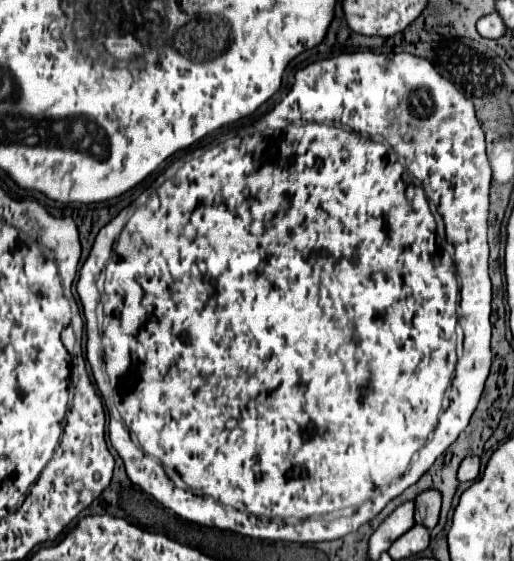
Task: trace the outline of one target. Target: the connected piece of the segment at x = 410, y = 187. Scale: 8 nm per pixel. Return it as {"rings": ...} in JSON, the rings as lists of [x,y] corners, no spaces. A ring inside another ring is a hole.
{"rings":[[[360,50],[352,53],[341,53],[338,56],[334,56],[334,58],[326,58],[326,60],[314,62],[314,64],[310,64],[310,66],[306,66],[306,68],[302,68],[302,70],[296,72],[296,80],[294,80],[292,90],[288,92],[288,96],[284,98],[284,102],[280,102],[272,110],[272,114],[280,116],[280,118],[294,118],[294,126],[288,124],[282,130],[272,130],[270,128],[270,130],[264,130],[264,132],[254,132],[254,134],[250,134],[246,138],[230,138],[230,140],[226,141],[225,136],[223,136],[215,139],[206,148],[197,147],[189,151],[187,156],[185,154],[181,159],[174,163],[172,162],[166,171],[161,173],[150,187],[145,190],[151,192],[150,195],[141,194],[130,204],[135,203],[136,205],[133,214],[132,208],[128,208],[129,206],[127,206],[112,222],[108,222],[98,232],[98,236],[94,240],[94,246],[90,250],[90,256],[86,258],[86,262],[80,268],[80,278],[78,278],[76,290],[78,290],[80,302],[82,302],[82,310],[84,310],[84,318],[86,318],[86,361],[92,366],[91,370],[94,380],[96,380],[96,386],[98,386],[98,390],[100,390],[106,406],[108,406],[110,444],[114,446],[114,450],[118,452],[118,456],[124,460],[124,468],[126,468],[128,478],[134,484],[138,484],[144,492],[152,494],[164,508],[170,508],[172,512],[176,512],[178,516],[182,516],[182,518],[186,518],[190,522],[198,522],[198,524],[214,526],[222,530],[232,530],[232,532],[238,532],[238,534],[244,534],[244,536],[250,536],[250,538],[290,540],[290,542],[304,544],[342,538],[342,536],[358,530],[368,520],[372,520],[392,498],[400,496],[408,486],[416,484],[420,480],[420,476],[434,464],[434,460],[468,426],[470,416],[476,410],[478,400],[482,396],[484,382],[488,378],[488,372],[490,372],[492,363],[492,326],[490,326],[492,284],[490,284],[489,276],[490,250],[488,245],[489,194],[492,170],[490,164],[488,164],[488,158],[486,158],[484,132],[482,132],[480,122],[476,120],[472,102],[466,100],[456,90],[456,86],[452,82],[448,82],[446,78],[442,78],[428,60],[412,56],[412,54],[406,52],[382,56],[382,54],[370,50]],[[428,198],[432,198],[432,202],[436,204],[438,212],[442,212],[442,216],[444,216],[446,242],[454,246],[454,260],[436,242],[436,222],[434,222],[434,216],[432,216],[432,212],[428,208]]]}

